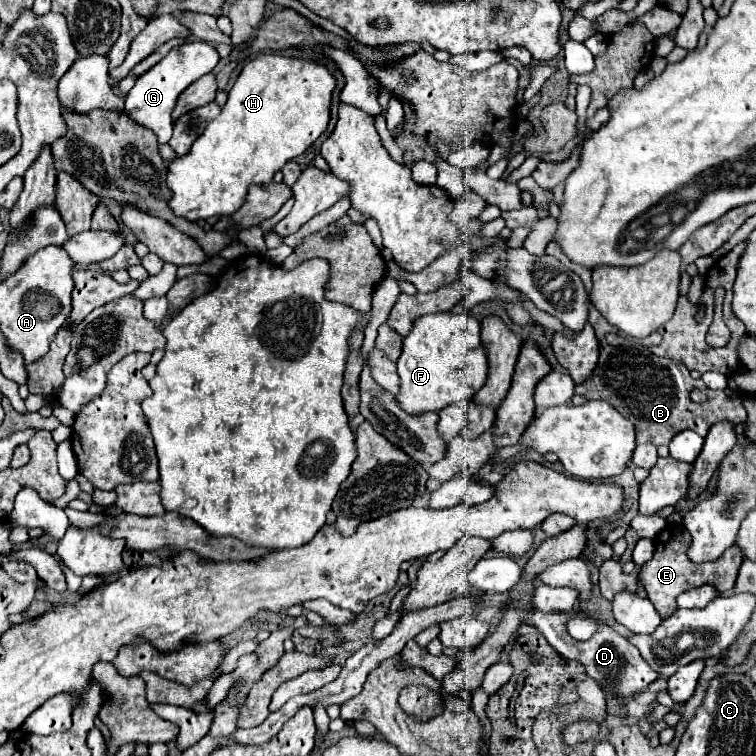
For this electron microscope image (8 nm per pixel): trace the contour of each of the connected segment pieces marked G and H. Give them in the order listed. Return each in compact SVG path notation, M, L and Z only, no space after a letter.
M186 41L184 45L172 49L160 63L156 63L148 73L140 75L136 85L126 97L126 113L140 125L152 129L158 137L158 143L168 143L172 137L172 119L170 113L176 105L176 97L202 75L210 73L218 63L218 51L204 41Z
M261 53L246 63L228 91L228 101L220 115L208 123L188 155L176 157L170 163L168 187L172 189L172 211L188 221L200 221L212 215L232 215L242 205L250 185L270 183L274 173L280 171L286 161L302 155L326 131L334 87L336 77L324 65L310 59Z

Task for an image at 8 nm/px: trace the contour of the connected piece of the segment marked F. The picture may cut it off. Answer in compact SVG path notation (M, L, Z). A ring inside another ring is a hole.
M434 313L416 321L410 335L404 337L402 355L396 361L400 393L396 401L408 415L440 411L452 403L470 401L486 381L488 361L480 345L480 323L468 315Z

